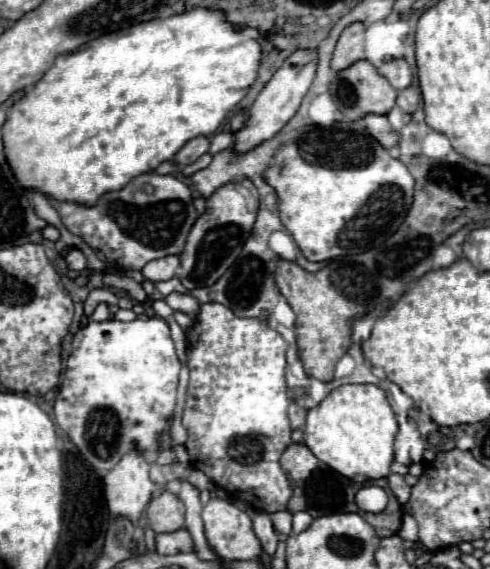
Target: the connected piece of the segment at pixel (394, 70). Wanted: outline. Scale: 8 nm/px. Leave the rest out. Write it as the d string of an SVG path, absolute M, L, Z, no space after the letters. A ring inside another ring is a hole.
M388 60L384 62L378 72L396 88L396 90L404 90L410 86L412 82L412 70L408 66L406 60Z

